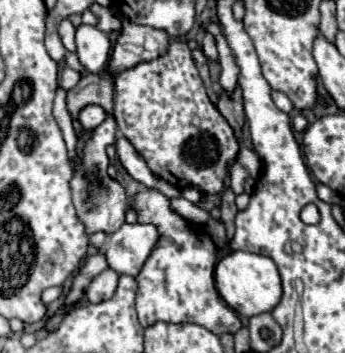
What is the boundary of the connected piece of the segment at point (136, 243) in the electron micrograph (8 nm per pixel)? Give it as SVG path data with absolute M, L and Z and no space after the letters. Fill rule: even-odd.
M123 224L117 232L113 232L103 250L109 268L117 274L137 276L147 256L155 248L157 228L151 224Z

